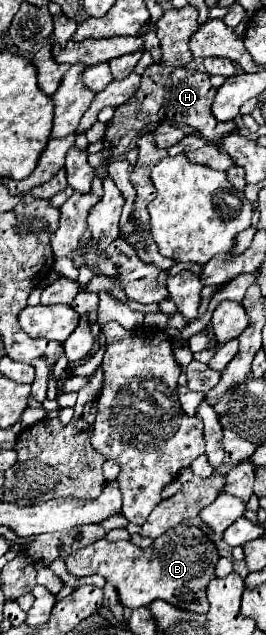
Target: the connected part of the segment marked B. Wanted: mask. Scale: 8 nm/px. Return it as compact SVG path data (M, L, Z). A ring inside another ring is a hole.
M177 524L173 528L169 528L165 534L161 534L149 548L139 548L131 542L107 542L107 540L99 540L91 546L73 550L67 558L65 564L69 568L71 574L75 576L91 576L91 574L99 574L103 576L107 582L115 584L119 590L119 598L123 602L123 606L127 608L139 608L139 606L151 606L151 602L155 600L165 600L177 608L187 608L191 612L197 614L205 614L209 610L209 602L207 602L207 584L215 578L215 566L219 560L219 552L213 544L213 540L195 524Z

